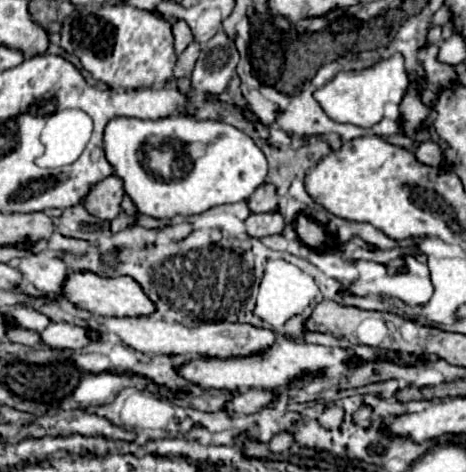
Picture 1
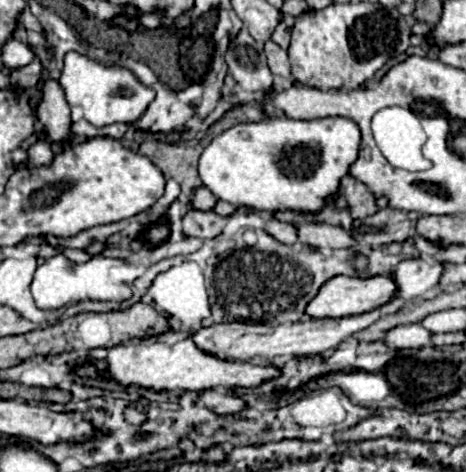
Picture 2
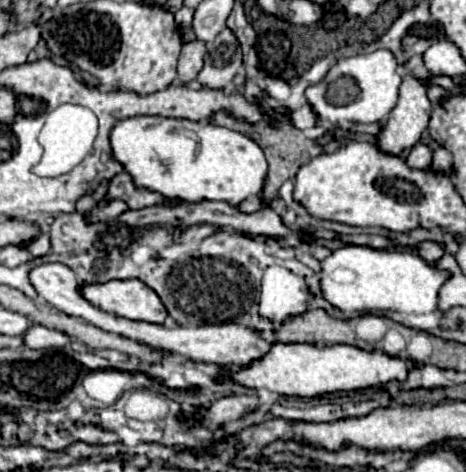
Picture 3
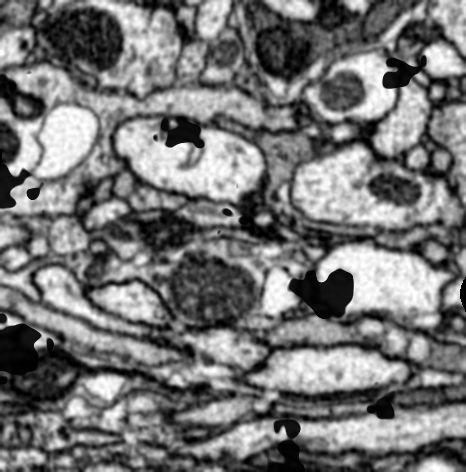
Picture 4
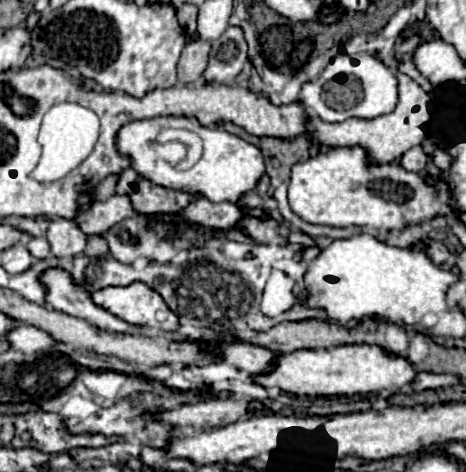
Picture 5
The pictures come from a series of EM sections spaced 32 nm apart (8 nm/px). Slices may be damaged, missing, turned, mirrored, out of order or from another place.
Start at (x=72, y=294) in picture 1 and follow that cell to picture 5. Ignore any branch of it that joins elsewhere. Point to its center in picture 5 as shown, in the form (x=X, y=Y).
(x=139, y=305)

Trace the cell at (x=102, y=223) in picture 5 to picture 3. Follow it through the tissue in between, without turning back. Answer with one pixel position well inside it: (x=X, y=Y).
(x=103, y=213)

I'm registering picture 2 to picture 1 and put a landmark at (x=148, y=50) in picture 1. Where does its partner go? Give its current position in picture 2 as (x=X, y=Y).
(x=317, y=50)

